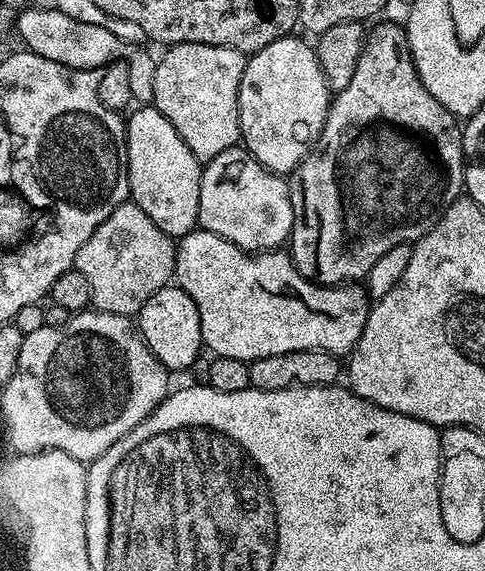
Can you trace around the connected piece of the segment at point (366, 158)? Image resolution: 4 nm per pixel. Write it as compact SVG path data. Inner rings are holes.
M400 23L397 24L381 24L373 33L371 31L364 37L364 44L362 46L361 53L358 56L358 65L355 66L355 72L351 77L351 82L345 86L341 92L336 93L332 97L331 103L329 105L329 113L325 119L325 125L323 130L319 134L316 144L313 145L308 156L301 161L299 165L299 173L301 172L301 196L299 192L300 204L293 209L293 235L291 237L291 255L293 258L293 265L301 271L302 276L322 285L322 286L338 286L344 285L350 282L361 282L368 277L371 266L375 266L375 262L379 262L379 258L383 258L383 254L387 254L387 250L391 250L391 246L399 246L400 244L413 244L414 242L421 239L422 236L425 236L429 231L433 229L435 225L439 222L439 218L445 211L452 206L453 201L458 199L462 195L463 189L465 187L465 151L461 145L461 138L463 135L462 125L459 123L458 117L453 116L448 112L446 108L437 101L428 90L423 86L423 82L417 76L417 71L413 65L412 60L409 58L407 51L407 45L405 42L405 34Z

